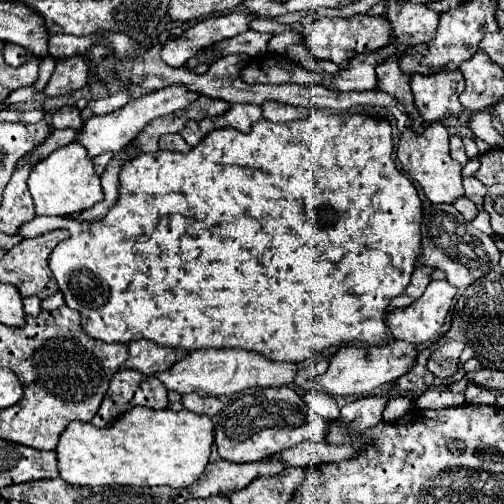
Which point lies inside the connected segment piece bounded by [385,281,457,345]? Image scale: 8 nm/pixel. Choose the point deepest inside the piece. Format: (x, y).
(418, 323)

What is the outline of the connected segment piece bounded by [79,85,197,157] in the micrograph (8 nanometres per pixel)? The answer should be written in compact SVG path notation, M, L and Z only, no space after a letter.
M173 85L173 87L165 87L165 89L159 89L159 91L151 91L139 99L131 99L125 107L121 107L119 111L115 113L109 113L109 115L97 115L97 117L91 117L83 123L83 129L79 133L79 143L87 149L89 157L95 157L99 153L105 153L105 151L111 151L111 153L119 153L125 145L129 145L137 133L149 123L153 121L155 117L161 117L161 115L169 115L169 113L175 113L175 111L181 111L185 109L193 99L197 99L195 93L187 91L185 87L181 85Z

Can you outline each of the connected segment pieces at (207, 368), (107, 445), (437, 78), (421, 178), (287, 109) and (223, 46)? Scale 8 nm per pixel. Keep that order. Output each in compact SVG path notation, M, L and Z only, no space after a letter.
M201 349L191 351L185 359L177 361L171 369L157 375L157 379L167 387L167 391L175 391L179 395L197 393L199 397L221 397L247 391L251 387L279 387L289 385L295 377L293 363L277 363L269 361L259 353L245 349Z
M135 407L119 415L107 427L95 427L93 423L69 423L67 431L59 437L55 447L59 461L59 477L77 487L103 487L103 485L131 485L131 487L189 487L205 469L213 445L213 423L207 415L197 415L191 411L171 411L171 409L149 409Z
M459 69L437 71L435 75L411 75L411 89L425 121L445 121L463 113L459 95L465 89L465 79Z
M443 123L427 125L419 135L415 135L415 131L407 127L399 139L397 159L401 161L405 173L409 173L411 179L423 187L431 203L453 203L457 197L463 195L461 165L455 163L455 159L451 159L449 155L449 129Z
M263 103L261 105L263 109L263 117L269 119L269 121L275 121L275 123L285 123L285 121L293 121L293 119L305 119L311 115L313 109L309 107L303 107L303 105L285 105L285 103Z
M249 29L245 33L239 33L235 37L229 37L229 39L223 39L219 43L215 43L213 49L217 53L223 53L223 55L247 53L251 57L257 57L257 55L267 53L267 43L269 43L271 37L273 37L273 33L259 33L259 31Z

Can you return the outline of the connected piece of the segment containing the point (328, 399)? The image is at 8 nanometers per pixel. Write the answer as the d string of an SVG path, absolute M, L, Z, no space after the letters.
M311 391L311 393L305 395L305 401L323 419L327 419L327 421L339 419L339 407L337 407L337 403L331 395L321 393L321 391Z

